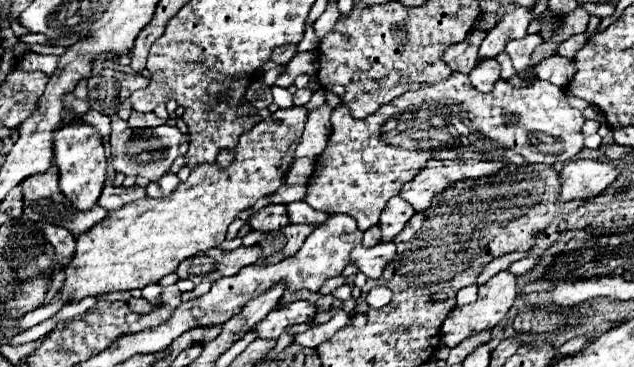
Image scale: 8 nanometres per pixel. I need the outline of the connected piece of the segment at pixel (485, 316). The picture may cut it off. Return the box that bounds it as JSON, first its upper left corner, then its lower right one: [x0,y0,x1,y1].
[442,272,518,348]

